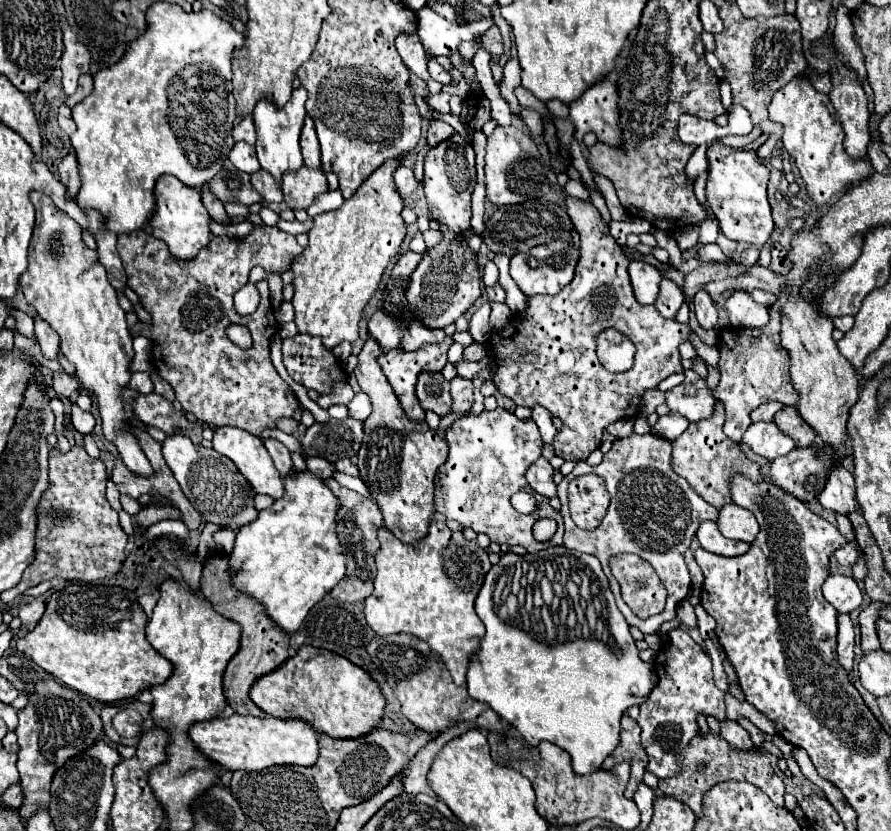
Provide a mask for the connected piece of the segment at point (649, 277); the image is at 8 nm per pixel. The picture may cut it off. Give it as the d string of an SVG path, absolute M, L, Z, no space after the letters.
M633 260L629 264L629 276L631 276L631 284L637 300L641 304L653 304L663 278L661 272L643 260Z

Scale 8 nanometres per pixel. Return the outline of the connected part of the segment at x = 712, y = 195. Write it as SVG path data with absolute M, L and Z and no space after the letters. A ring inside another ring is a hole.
M715 140L707 148L709 158L709 178L707 178L707 202L713 214L719 220L723 234L737 242L747 242L755 246L763 246L771 232L771 206L767 202L767 182L769 170L759 162L755 150L749 148L731 148L721 140Z

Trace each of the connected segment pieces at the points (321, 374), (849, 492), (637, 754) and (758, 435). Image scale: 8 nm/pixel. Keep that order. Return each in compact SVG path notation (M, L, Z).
M297 334L283 340L283 364L293 380L319 394L327 394L335 380L345 378L341 362L319 338L309 334Z
M831 462L825 488L819 494L819 502L823 504L823 508L829 508L839 514L849 514L859 508L855 502L853 474L849 474L839 462Z
M627 714L621 718L621 742L615 748L613 758L617 762L629 762L631 764L631 780L627 784L625 796L633 798L637 786L643 780L645 768L647 768L647 756L645 756L645 748L641 744L641 728Z
M753 422L743 434L743 442L759 456L767 460L775 460L777 456L789 454L795 444L789 436L785 436L775 422Z

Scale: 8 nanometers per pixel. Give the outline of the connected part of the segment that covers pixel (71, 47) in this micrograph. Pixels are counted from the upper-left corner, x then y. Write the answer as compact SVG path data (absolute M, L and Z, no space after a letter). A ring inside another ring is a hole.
M67 28L63 34L65 52L61 58L61 70L63 70L63 90L67 96L71 96L77 90L81 66L89 66L89 52L87 48L77 40L77 36Z

